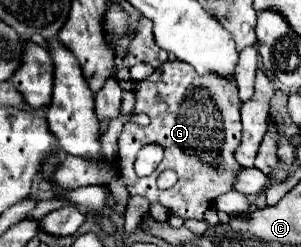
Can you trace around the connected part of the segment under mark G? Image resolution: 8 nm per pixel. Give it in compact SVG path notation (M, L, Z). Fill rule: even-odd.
M168 60L166 64L162 64L160 68L154 70L152 76L148 76L146 80L140 82L132 82L132 94L136 98L136 106L132 116L136 114L148 114L150 124L148 126L140 126L136 122L124 122L124 128L120 132L118 138L118 156L116 156L116 164L118 164L118 172L130 192L130 196L144 196L150 204L162 204L170 214L180 216L180 218L196 218L196 220L204 220L204 212L214 204L214 200L230 190L234 190L234 178L238 176L238 172L242 170L242 166L234 160L234 152L238 148L238 144L242 142L242 124L240 124L240 98L238 98L238 86L234 80L222 80L222 76L198 76L198 72L194 72L194 68L190 68L190 64L182 62L182 60ZM154 94L160 96L162 102L154 102ZM156 142L164 148L164 160L158 164L158 168L148 176L148 178L138 178L134 172L134 160L138 150L144 144ZM172 168L178 174L178 182L174 188L170 190L160 190L156 186L156 176L166 170Z

